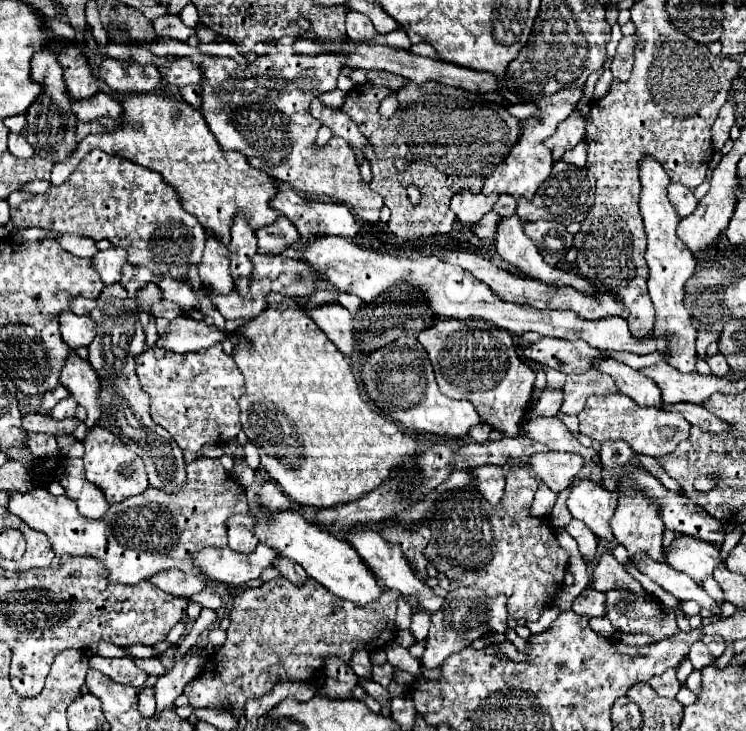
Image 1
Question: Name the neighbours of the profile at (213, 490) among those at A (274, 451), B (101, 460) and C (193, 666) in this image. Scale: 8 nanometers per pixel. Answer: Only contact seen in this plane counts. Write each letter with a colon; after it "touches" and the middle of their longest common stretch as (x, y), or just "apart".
A: apart
B: touches (129, 496)
C: apart

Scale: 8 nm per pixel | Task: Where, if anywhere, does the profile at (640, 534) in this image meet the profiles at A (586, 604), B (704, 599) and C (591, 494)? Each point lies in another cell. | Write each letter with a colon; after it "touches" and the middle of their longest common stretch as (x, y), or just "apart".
A: apart
B: touches (644, 555)
C: touches (612, 516)

